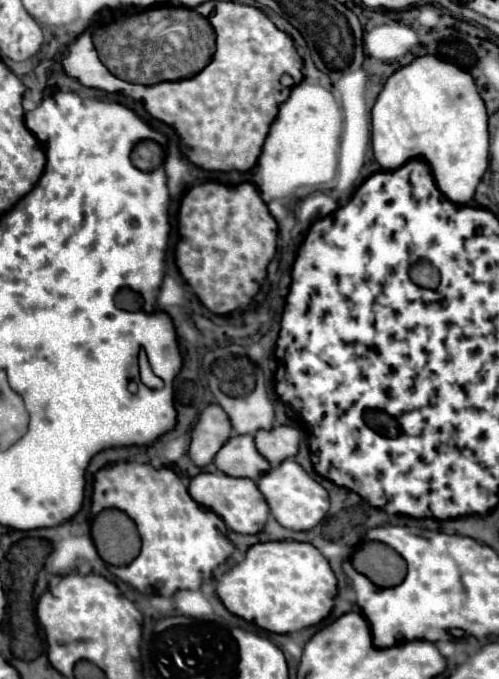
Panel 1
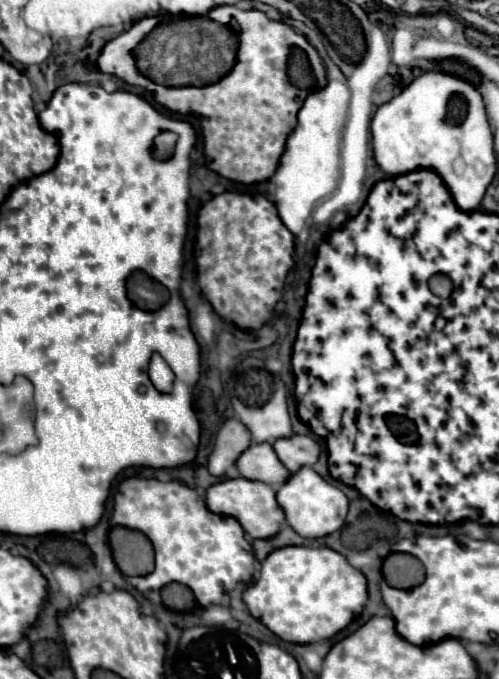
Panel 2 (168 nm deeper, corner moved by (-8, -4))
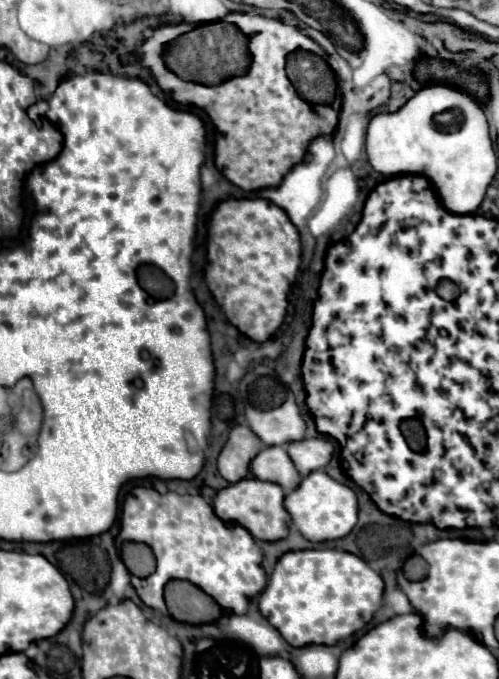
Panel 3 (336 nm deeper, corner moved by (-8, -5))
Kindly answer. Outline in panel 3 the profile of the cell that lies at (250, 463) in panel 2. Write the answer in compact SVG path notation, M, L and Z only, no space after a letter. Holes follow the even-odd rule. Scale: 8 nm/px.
M270 446L264 448L250 466L252 476L260 478L260 480L268 480L268 482L276 482L280 484L284 490L296 490L302 476L298 474L294 462L288 458L286 448L282 446Z

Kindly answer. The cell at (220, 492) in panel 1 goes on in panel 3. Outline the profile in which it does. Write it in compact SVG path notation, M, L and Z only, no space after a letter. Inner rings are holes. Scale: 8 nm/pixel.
M244 478L228 488L220 490L214 498L216 516L224 522L236 522L244 526L256 540L282 540L288 536L290 516L284 508L284 490L274 482L262 482L256 478Z

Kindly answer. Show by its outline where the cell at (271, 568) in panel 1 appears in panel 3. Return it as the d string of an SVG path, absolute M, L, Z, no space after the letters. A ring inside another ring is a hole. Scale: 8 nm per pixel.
M330 548L298 550L298 552L286 552L278 560L268 586L260 596L260 612L294 648L302 648L308 644L330 646L362 630L382 606L382 594L384 594L382 576L374 572L362 558L344 550L330 550Z

